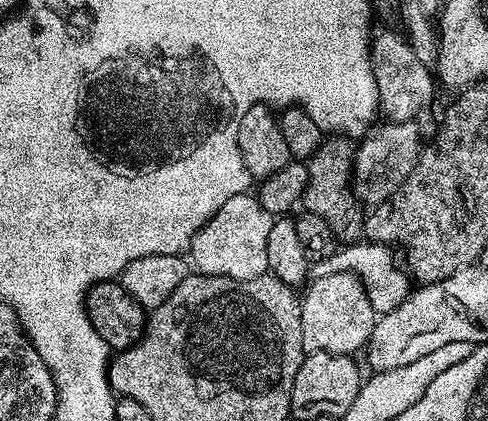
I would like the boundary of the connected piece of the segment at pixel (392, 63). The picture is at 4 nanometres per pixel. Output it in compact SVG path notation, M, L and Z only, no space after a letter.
M385 30L382 32L381 35L378 36L378 38L376 35L376 37L374 37L372 39L371 57L373 60L373 75L375 76L375 80L377 81L377 96L379 99L380 109L382 111L384 111L384 113L386 110L386 112L389 113L388 117L390 119L392 119L392 121L413 122L414 120L417 120L417 117L419 117L420 114L423 113L424 110L427 109L429 105L432 104L432 102L433 102L433 82L434 82L434 86L435 86L435 78L434 78L434 75L431 73L431 70L419 62L418 57L415 56L415 53L409 47L409 43L406 42L406 39L404 37L402 37L402 35L400 33L398 33L397 30L396 30L396 32L393 30Z

